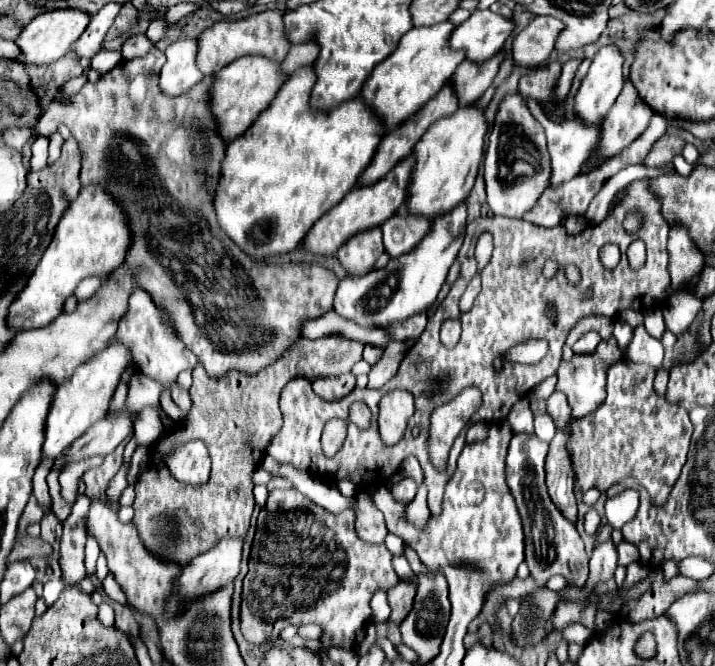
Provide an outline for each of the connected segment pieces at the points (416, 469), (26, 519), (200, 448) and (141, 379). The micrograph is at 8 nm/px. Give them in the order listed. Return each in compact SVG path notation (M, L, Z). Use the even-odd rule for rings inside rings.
M409 456L409 458L403 462L401 474L403 474L405 478L413 478L413 480L419 484L419 480L423 478L423 470L421 470L421 466L419 466L419 462L417 462L415 456Z
M31 494L29 502L27 502L27 506L25 506L25 512L23 512L21 520L19 520L19 532L25 532L27 526L29 526L29 522L33 522L33 520L41 520L41 518L43 518L43 514L41 514L41 506L37 504L35 496Z
M201 440L177 444L163 456L171 476L185 484L205 484L209 478L209 452Z
M137 372L131 382L129 382L129 396L127 396L127 406L139 414L147 406L159 406L159 398L165 386L161 382L155 382L147 378L145 374Z

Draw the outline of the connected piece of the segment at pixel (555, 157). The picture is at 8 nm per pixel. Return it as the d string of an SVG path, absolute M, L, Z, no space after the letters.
M525 98L529 110L535 118L539 118L539 122L543 122L545 126L545 132L547 132L547 144L549 144L549 154L551 154L551 168L553 168L553 174L551 174L551 184L561 184L561 182L567 182L571 178L575 178L579 172L581 172L581 166L591 158L591 154L595 152L597 148L597 142L601 138L601 132L603 132L603 120L599 122L593 122L593 124L587 124L583 122L579 116L573 116L571 120L565 120L565 122L551 122L549 118L545 118L545 114L541 112L541 108L537 106L536 100L529 100Z

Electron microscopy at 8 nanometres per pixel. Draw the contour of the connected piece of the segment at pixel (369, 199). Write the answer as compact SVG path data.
M415 156L403 158L385 178L371 186L359 186L353 188L335 208L331 208L323 218L315 222L315 226L309 230L305 236L303 244L307 250L317 252L317 254L335 254L343 242L347 242L351 236L355 236L361 230L377 228L381 226L387 218L395 216L395 210L403 206L403 198L407 198L407 186L411 184L411 168L415 166Z

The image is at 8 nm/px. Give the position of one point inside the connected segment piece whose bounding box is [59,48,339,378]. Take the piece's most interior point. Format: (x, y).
(235, 312)

